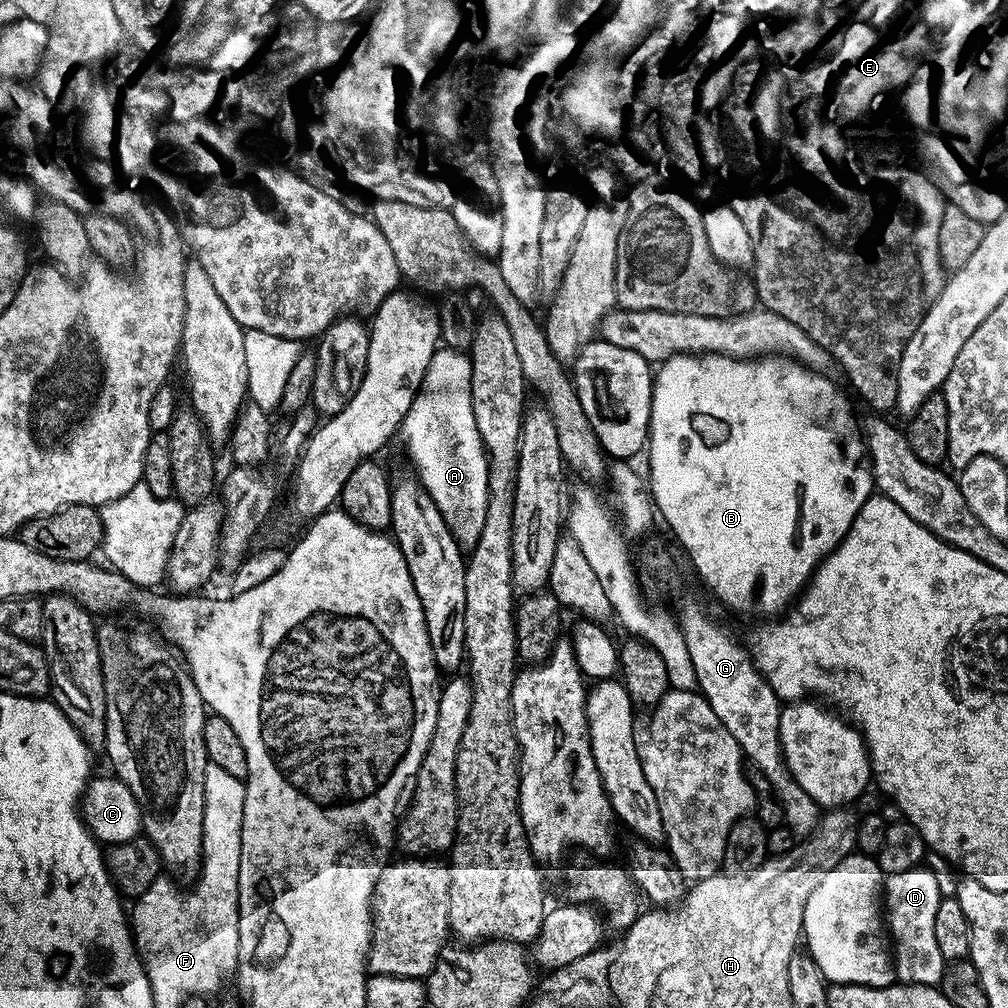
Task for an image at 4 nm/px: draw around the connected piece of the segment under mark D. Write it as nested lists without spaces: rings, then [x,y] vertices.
[[[928,866],[902,870],[902,874],[884,877],[882,904],[886,909],[886,928],[890,933],[891,947],[894,949],[894,976],[901,984],[939,985],[946,962],[942,958],[942,950],[938,950],[938,941],[934,934],[934,914],[938,914],[941,899],[940,880]]]

